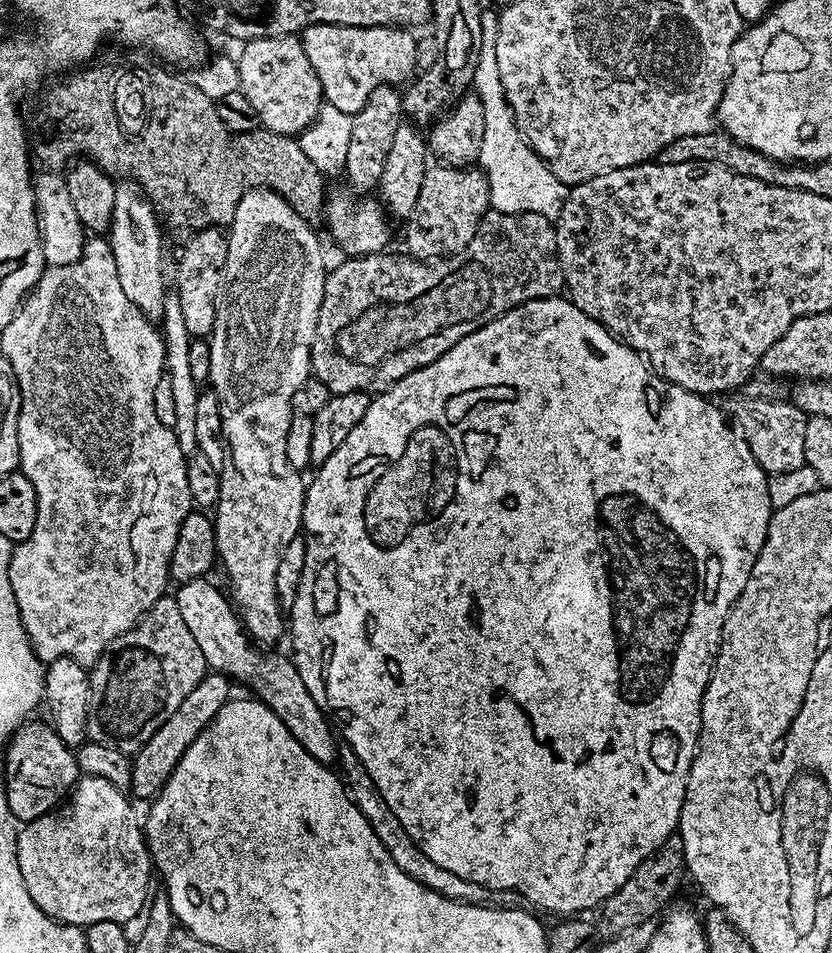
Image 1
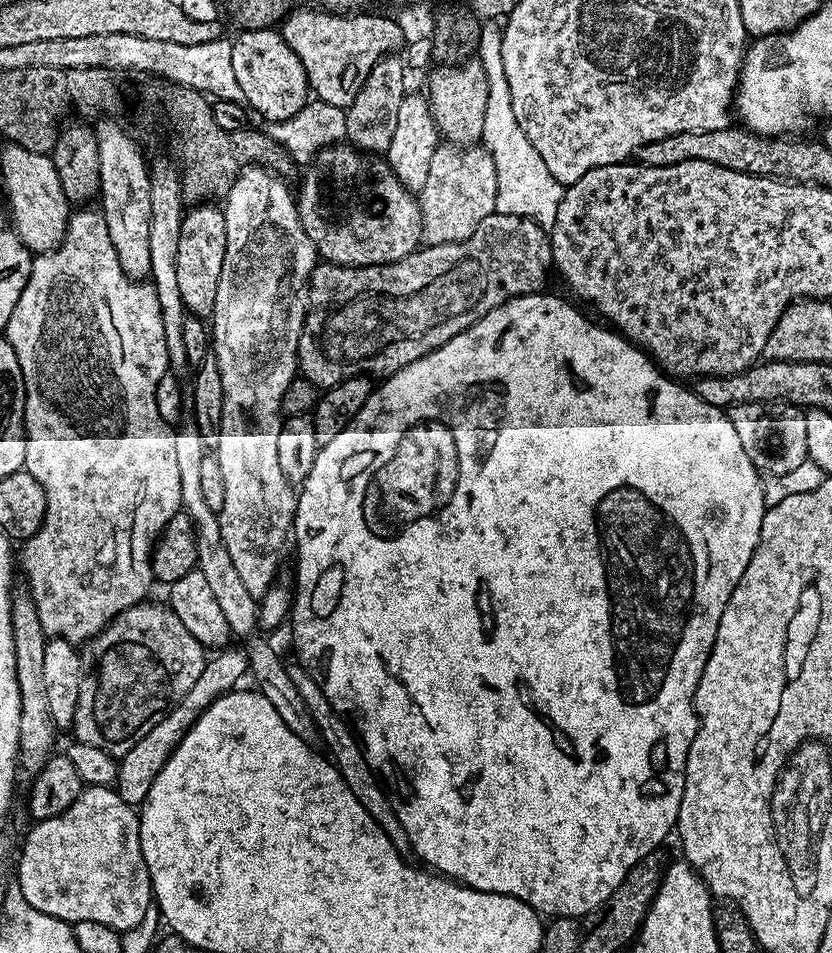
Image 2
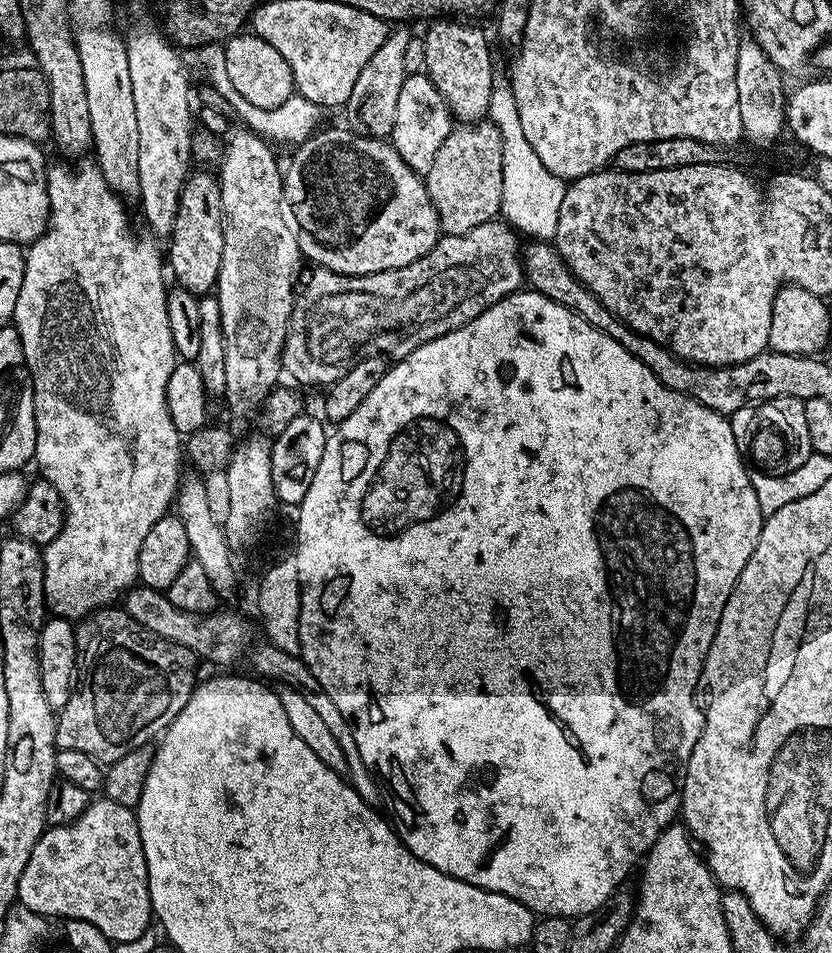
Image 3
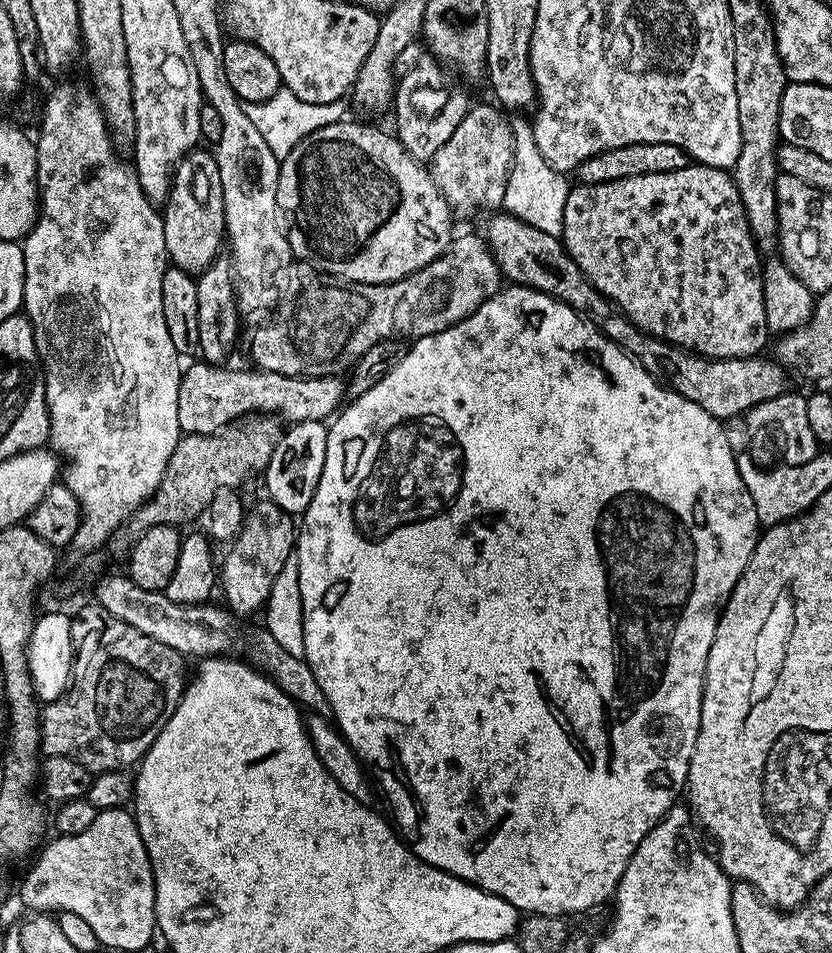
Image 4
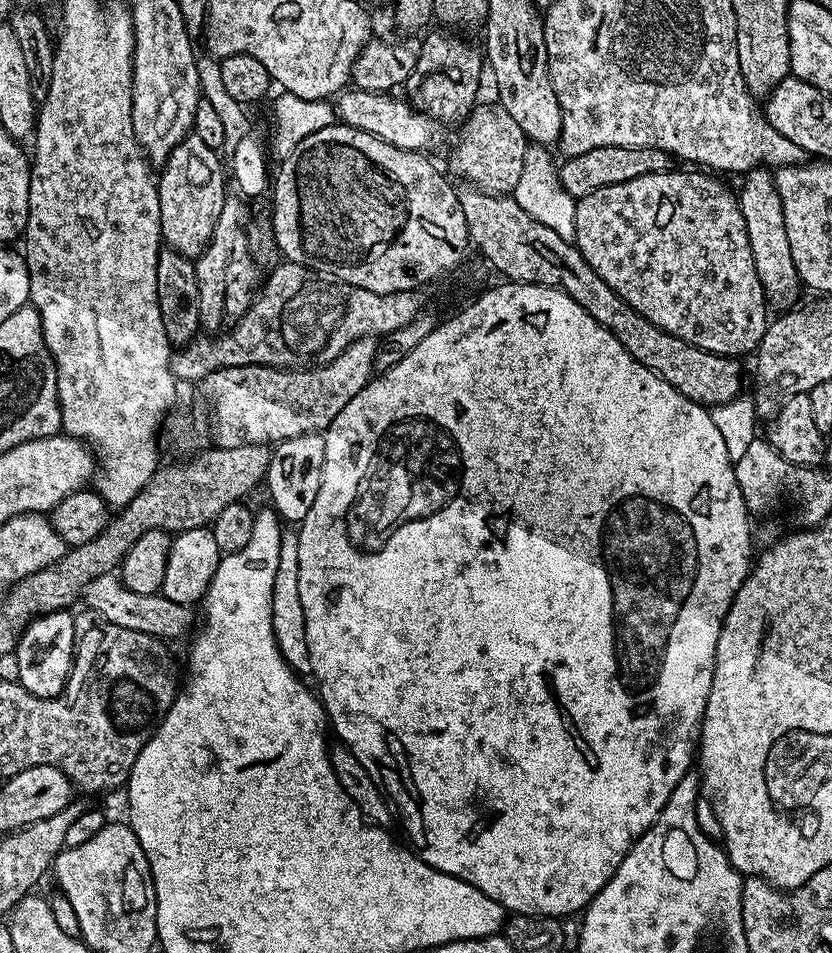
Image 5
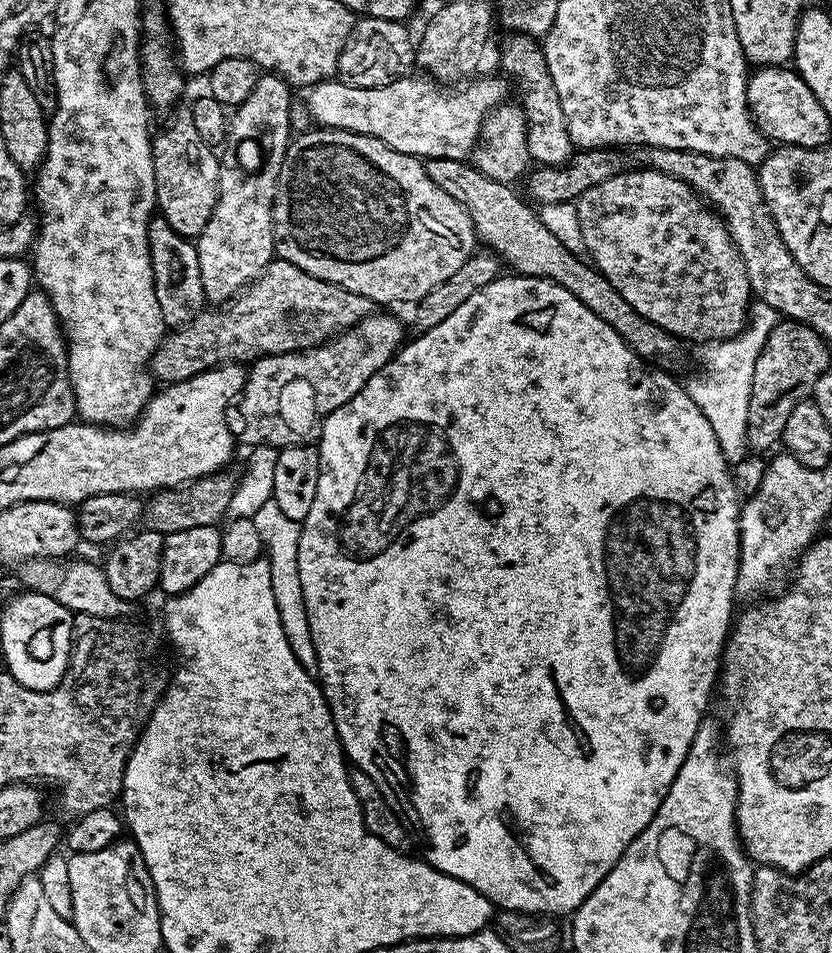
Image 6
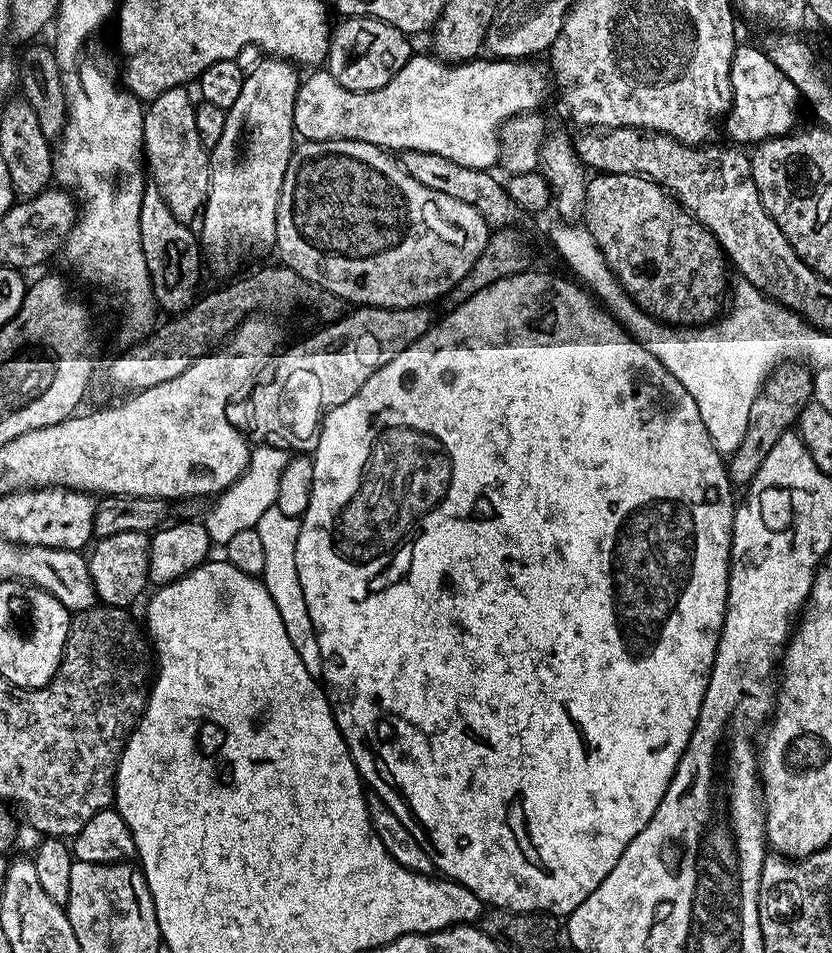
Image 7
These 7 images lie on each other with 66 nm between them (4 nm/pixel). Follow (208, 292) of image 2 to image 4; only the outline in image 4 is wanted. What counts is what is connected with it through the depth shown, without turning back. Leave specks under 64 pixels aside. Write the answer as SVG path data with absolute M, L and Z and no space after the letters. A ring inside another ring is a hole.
M193 150L180 161L176 173L172 176L172 188L162 208L164 233L166 234L166 250L168 259L182 271L199 274L206 271L221 255L220 244L225 243L224 231L224 195L222 194L222 178L220 167L216 164L215 155L211 151Z

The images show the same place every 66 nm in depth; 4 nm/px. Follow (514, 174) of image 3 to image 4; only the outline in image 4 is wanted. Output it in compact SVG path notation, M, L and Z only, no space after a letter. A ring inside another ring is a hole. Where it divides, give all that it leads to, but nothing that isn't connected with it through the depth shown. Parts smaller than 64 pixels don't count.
M527 119L512 120L512 137L512 169L508 172L503 211L509 216L517 216L519 220L538 230L543 230L545 234L560 236L564 231L564 211L570 191L570 184L564 181L567 180L565 173L554 171L550 162L542 158L538 142L534 142L531 123Z

